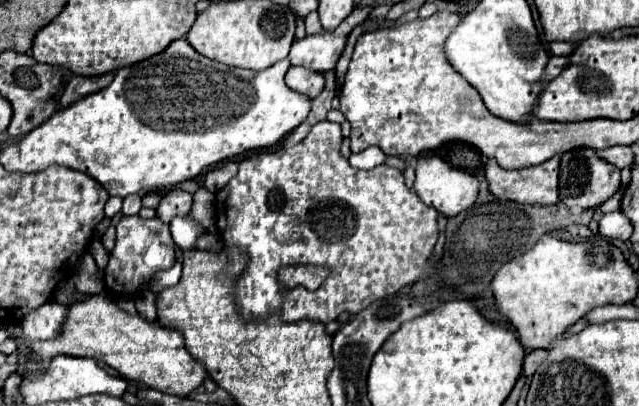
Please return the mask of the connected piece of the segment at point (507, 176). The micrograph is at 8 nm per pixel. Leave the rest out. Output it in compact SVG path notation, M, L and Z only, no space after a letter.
M557 154L539 166L529 166L529 168L521 168L521 170L505 170L495 160L489 160L485 164L485 176L489 180L489 190L497 198L519 202L519 204L541 204L541 206L557 204L559 202L559 186L557 186L559 158L561 156Z

